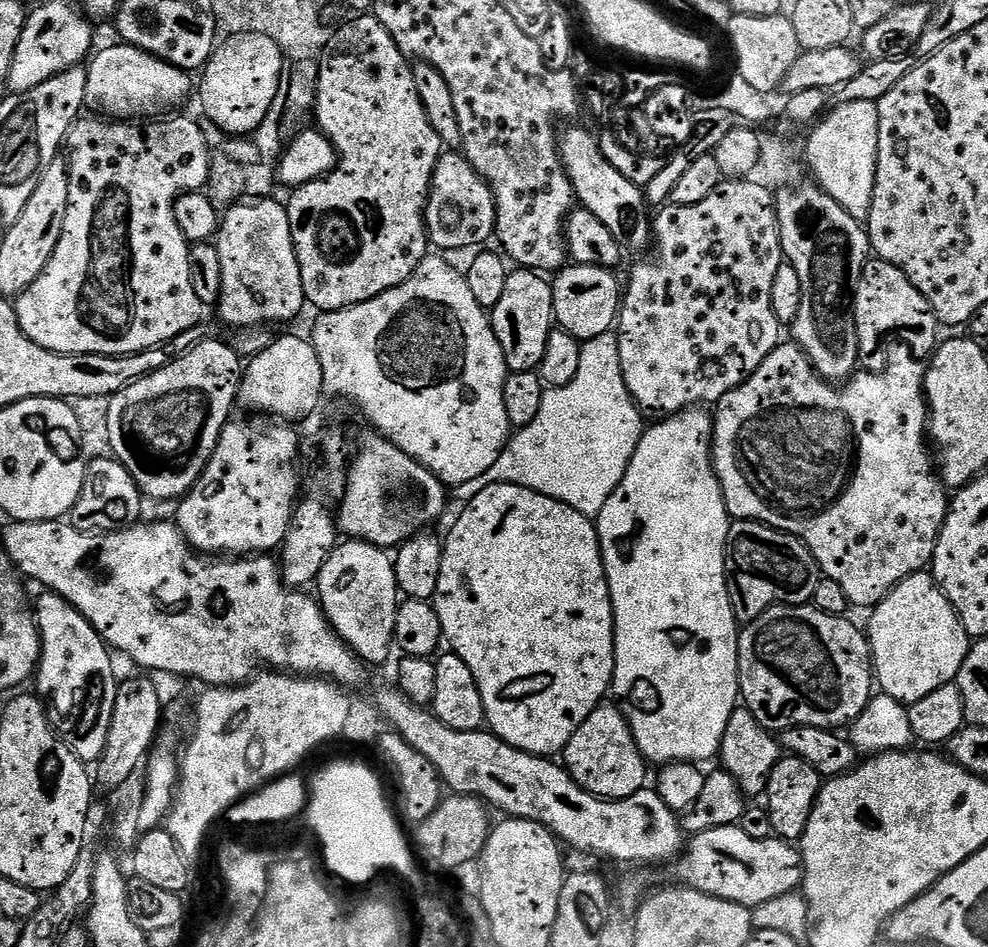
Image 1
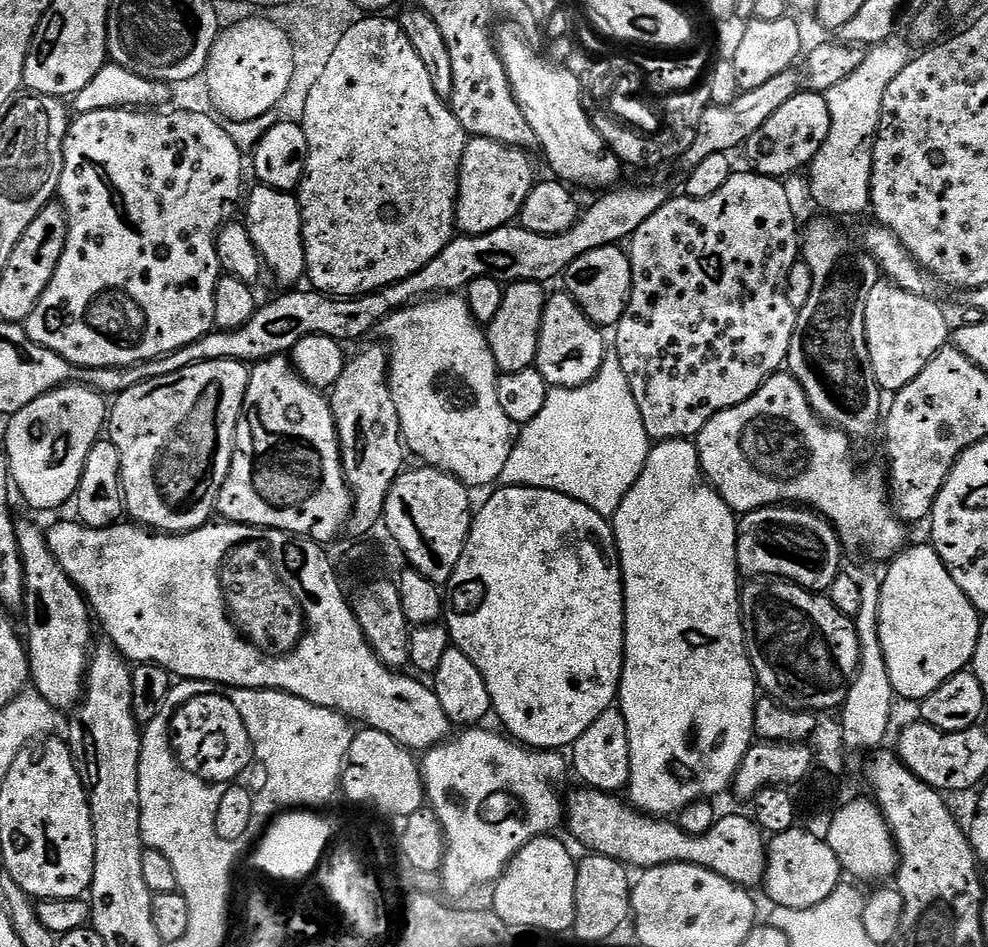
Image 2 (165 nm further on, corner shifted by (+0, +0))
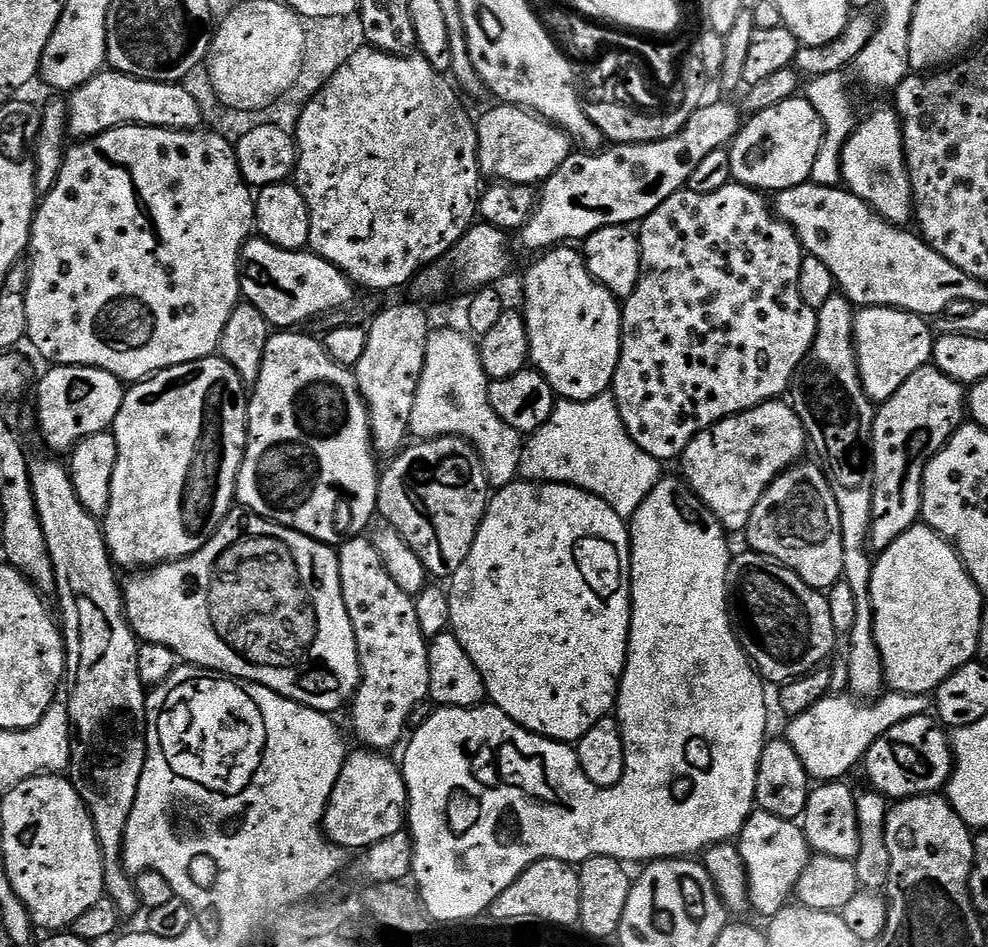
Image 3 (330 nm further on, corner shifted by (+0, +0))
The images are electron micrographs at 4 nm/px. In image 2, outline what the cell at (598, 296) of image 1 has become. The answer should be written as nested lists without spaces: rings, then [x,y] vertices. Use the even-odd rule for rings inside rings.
[[[611,244],[598,250],[590,250],[590,254],[582,254],[564,271],[563,287],[578,302],[578,306],[601,329],[608,330],[622,318],[632,293],[632,267],[628,261],[628,253],[623,247]]]

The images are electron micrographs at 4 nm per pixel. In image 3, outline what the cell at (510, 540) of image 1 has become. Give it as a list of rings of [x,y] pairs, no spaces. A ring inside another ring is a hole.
[[[523,478],[499,489],[489,499],[474,546],[450,578],[452,588],[447,589],[450,598],[451,631],[462,642],[462,650],[470,654],[470,662],[478,666],[484,679],[487,699],[495,707],[502,709],[514,722],[518,722],[527,732],[545,736],[548,740],[575,742],[581,740],[586,730],[593,728],[608,712],[617,707],[620,695],[620,679],[628,661],[628,635],[632,617],[632,537],[629,525],[602,498],[590,494],[573,484],[538,484]]]

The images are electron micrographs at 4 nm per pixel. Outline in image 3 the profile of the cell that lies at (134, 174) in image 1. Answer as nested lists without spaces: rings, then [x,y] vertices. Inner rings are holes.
[[[124,124],[121,128],[106,130],[90,140],[80,140],[76,145],[73,143],[65,151],[58,182],[54,190],[50,190],[50,194],[39,201],[36,217],[32,219],[32,264],[27,265],[26,340],[49,360],[49,365],[80,364],[83,368],[106,370],[121,382],[139,382],[167,368],[217,355],[222,330],[226,330],[230,314],[234,314],[237,304],[242,300],[240,255],[244,243],[253,235],[256,226],[256,202],[253,189],[240,173],[233,144],[216,130],[204,131]]]

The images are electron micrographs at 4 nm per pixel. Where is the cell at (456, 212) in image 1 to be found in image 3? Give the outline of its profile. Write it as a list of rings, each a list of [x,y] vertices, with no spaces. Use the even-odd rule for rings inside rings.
[[[503,102],[495,105],[484,117],[476,120],[476,133],[478,134],[478,154],[480,155],[480,171],[485,177],[496,182],[506,184],[527,184],[529,186],[543,185],[549,180],[566,162],[566,158],[573,155],[574,141],[568,133],[561,130],[556,124],[551,124],[542,116],[537,116],[534,112],[529,112],[527,108],[519,107],[515,104]]]

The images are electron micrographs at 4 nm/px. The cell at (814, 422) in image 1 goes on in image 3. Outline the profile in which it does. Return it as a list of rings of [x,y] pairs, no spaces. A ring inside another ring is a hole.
[[[783,399],[767,400],[765,404],[754,406],[736,416],[728,416],[725,420],[718,421],[713,428],[699,432],[684,451],[683,475],[686,477],[688,487],[723,522],[729,533],[743,533],[747,529],[750,514],[754,506],[758,506],[765,490],[776,481],[776,477],[788,471],[803,457],[800,455],[804,452],[804,444],[806,448],[804,423],[800,421],[800,415],[796,413],[795,407],[791,403],[784,403]]]

